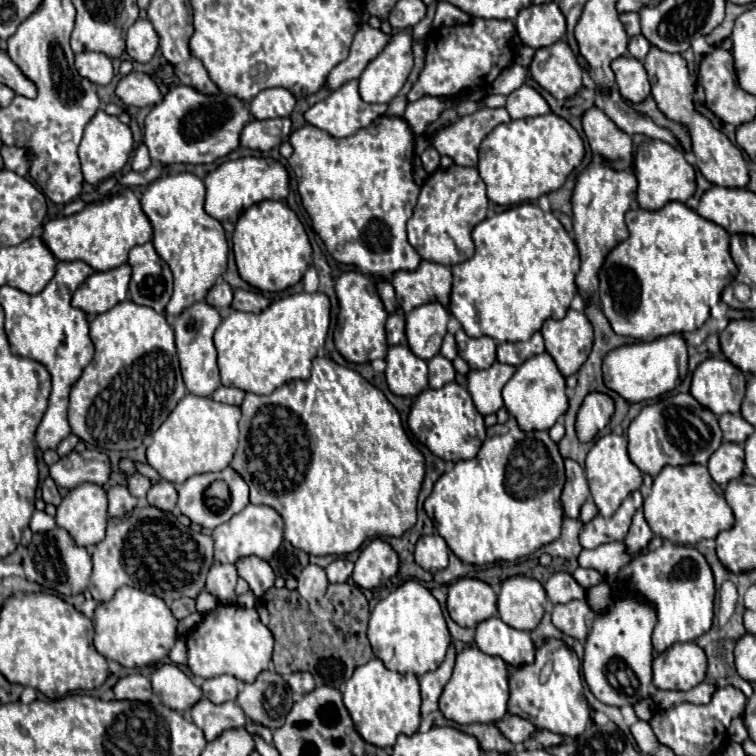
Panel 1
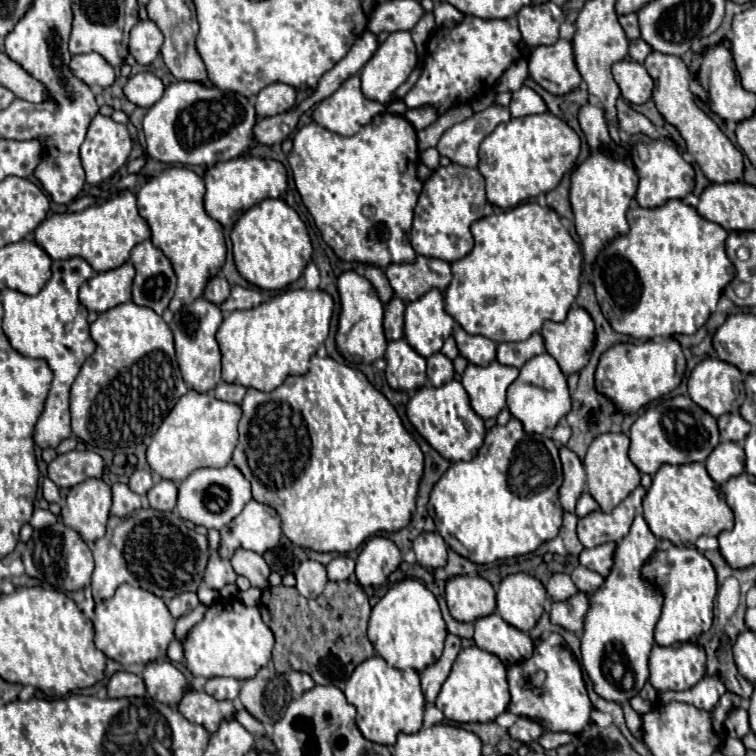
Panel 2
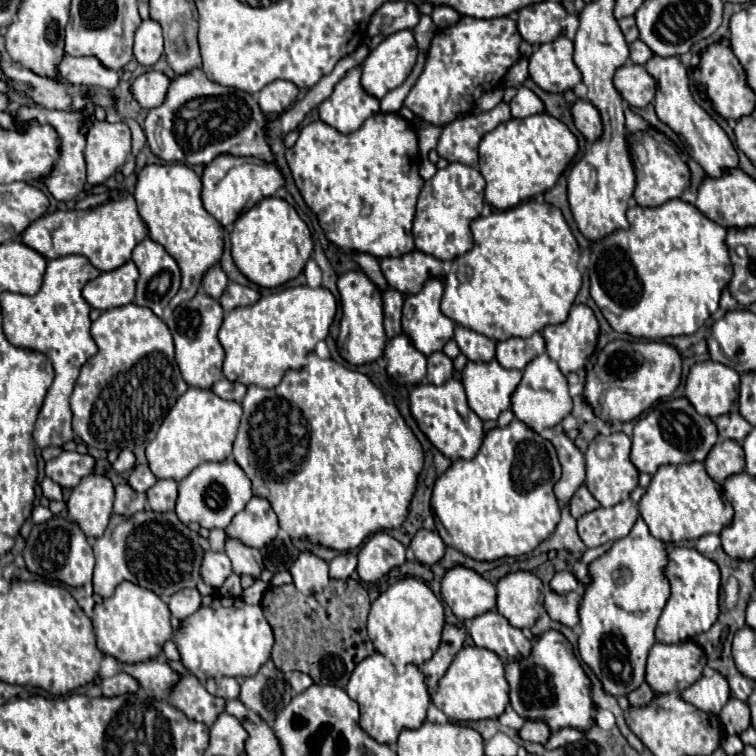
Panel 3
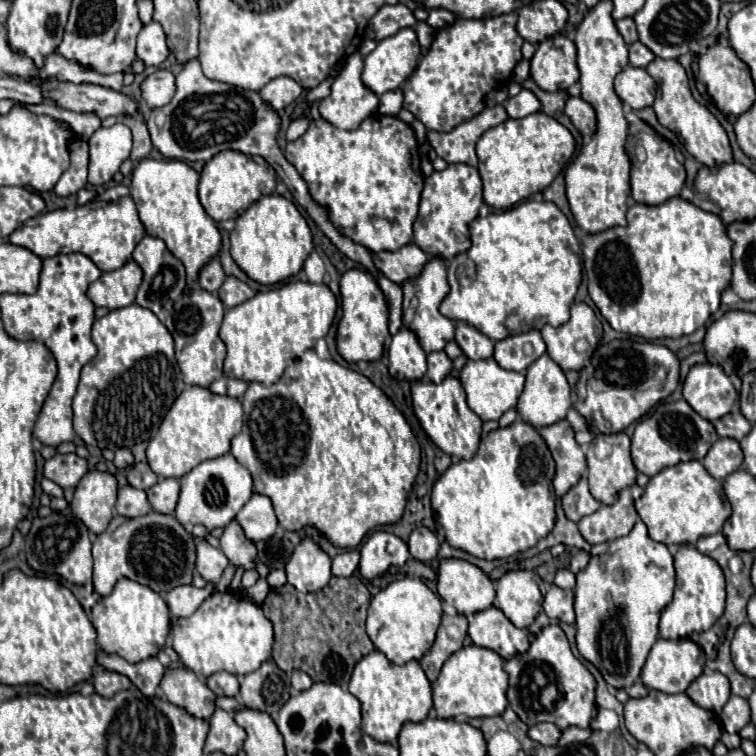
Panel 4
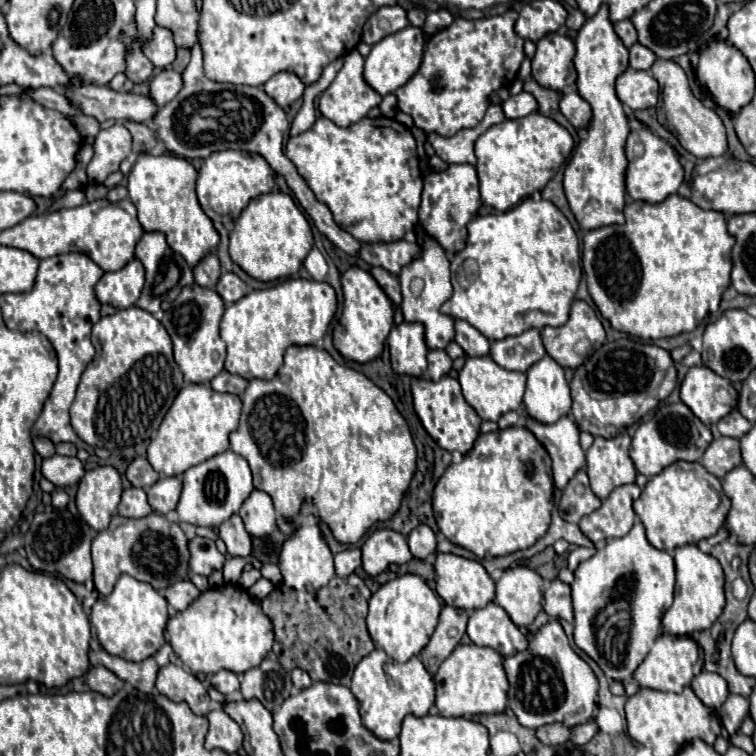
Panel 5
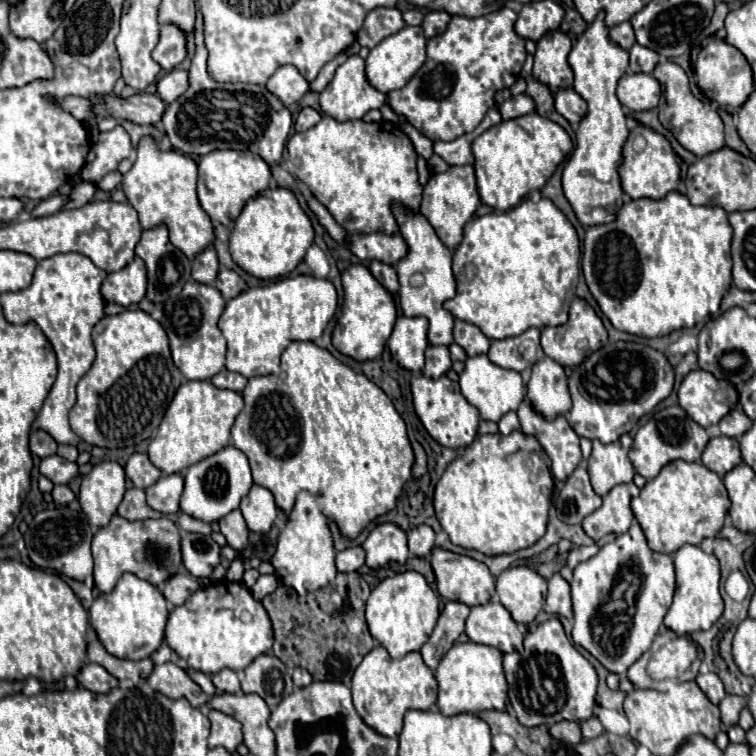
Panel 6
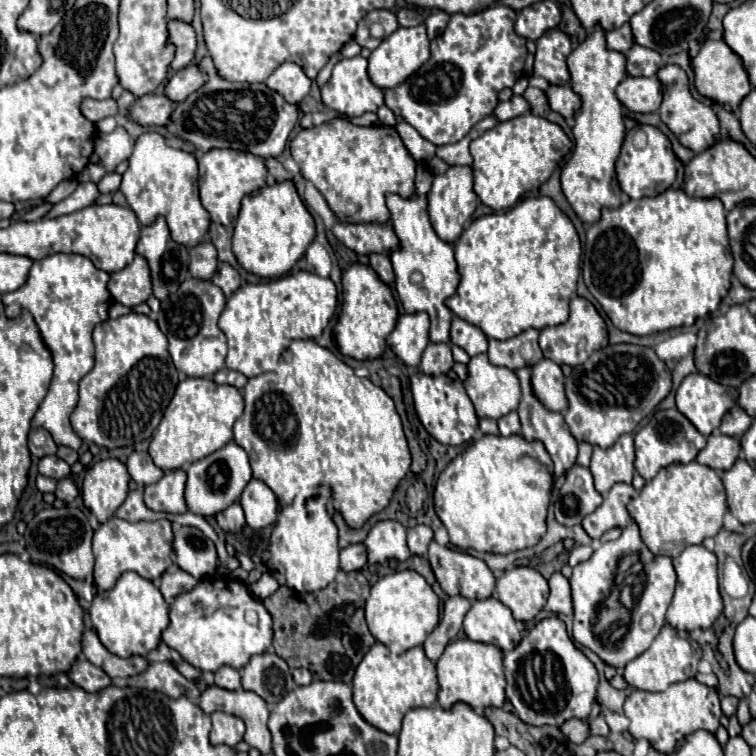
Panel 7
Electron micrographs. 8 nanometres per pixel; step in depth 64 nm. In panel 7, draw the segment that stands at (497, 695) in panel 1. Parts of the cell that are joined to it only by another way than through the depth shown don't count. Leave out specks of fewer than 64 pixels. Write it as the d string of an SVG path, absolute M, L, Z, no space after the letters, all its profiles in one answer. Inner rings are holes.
M452 640L444 654L436 662L438 670L438 702L442 708L450 708L456 702L466 702L472 708L486 708L486 706L502 706L504 696L504 666L502 666L502 650L494 644L482 644L474 640Z

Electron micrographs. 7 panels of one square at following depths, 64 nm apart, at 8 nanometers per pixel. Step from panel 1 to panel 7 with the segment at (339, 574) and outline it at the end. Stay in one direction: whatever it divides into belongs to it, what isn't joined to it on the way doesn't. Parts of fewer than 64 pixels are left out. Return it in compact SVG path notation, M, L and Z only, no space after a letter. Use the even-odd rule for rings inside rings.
M350 544L344 550L340 550L340 568L346 572L362 570L366 562L368 562L368 552L364 544Z

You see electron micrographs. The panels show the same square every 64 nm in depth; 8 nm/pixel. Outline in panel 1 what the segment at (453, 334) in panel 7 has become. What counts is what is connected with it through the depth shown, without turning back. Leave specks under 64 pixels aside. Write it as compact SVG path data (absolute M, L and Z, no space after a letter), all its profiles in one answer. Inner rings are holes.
M462 328L456 332L458 354L470 364L470 368L482 370L494 364L496 360L496 342L488 336L470 338Z

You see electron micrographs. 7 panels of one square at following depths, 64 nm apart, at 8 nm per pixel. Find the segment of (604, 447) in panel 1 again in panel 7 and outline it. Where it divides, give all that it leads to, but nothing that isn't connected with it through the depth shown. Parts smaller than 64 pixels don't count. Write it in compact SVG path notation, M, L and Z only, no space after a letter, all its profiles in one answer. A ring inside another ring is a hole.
M624 434L618 438L618 442L608 448L594 448L590 472L594 474L596 490L606 496L608 490L616 482L632 482L634 476L634 440L632 434Z

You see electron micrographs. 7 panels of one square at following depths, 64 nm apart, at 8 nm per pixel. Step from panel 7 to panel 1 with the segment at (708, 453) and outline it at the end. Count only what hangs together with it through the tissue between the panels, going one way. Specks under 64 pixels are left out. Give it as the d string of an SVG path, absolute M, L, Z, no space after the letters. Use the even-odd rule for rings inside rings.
M722 442L708 460L710 476L716 484L726 486L730 480L744 474L744 446Z

